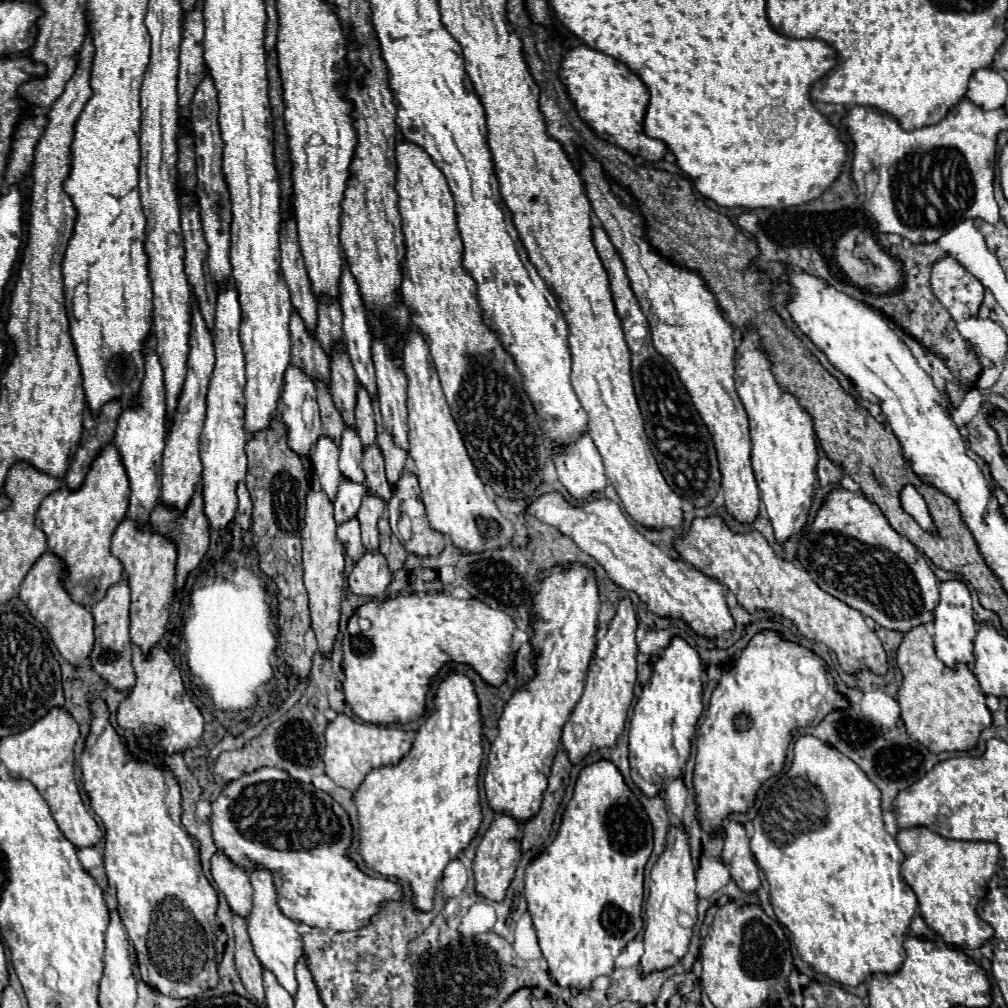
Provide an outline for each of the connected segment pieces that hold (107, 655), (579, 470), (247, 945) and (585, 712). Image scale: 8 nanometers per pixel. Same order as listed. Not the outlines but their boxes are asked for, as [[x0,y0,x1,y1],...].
[[89,580,133,692],[551,436,607,500],[233,916,265,1002],[561,600,637,764]]

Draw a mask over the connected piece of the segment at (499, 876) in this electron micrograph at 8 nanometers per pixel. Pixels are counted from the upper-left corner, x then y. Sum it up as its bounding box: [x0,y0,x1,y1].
[473,814,521,902]

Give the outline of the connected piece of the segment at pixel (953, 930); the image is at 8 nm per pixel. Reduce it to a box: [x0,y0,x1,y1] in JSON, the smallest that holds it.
[897,826,999,950]

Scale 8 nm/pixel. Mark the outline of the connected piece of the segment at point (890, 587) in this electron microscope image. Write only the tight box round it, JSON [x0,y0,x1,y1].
[797,490,939,634]

